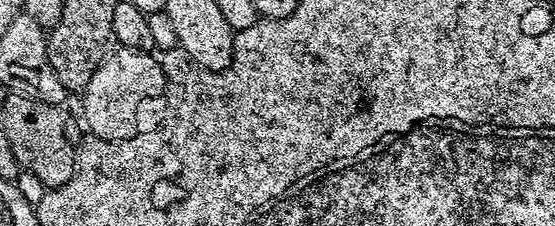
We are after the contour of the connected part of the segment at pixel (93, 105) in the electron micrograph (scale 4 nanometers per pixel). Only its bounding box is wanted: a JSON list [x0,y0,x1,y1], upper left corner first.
[80,46,165,143]

